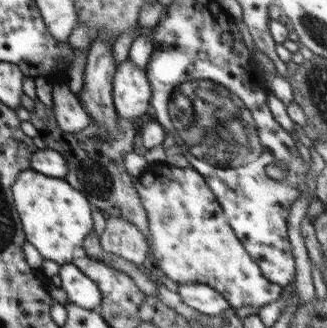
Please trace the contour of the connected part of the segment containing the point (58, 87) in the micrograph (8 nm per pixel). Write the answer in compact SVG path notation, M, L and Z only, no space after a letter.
M57 81L53 88L53 111L56 123L61 131L77 133L92 123L79 97L63 81Z

